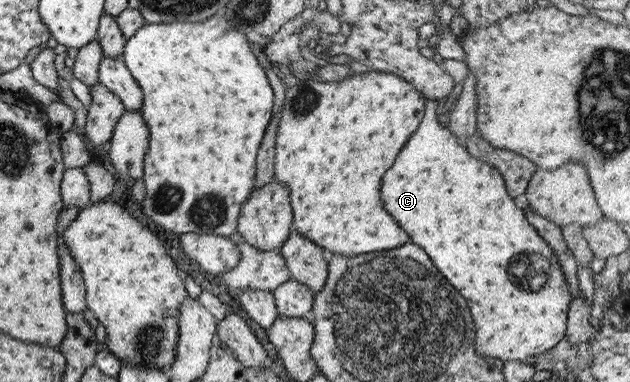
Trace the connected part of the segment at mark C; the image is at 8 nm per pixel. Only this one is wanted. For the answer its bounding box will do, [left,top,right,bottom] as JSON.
[380,98,571,363]

